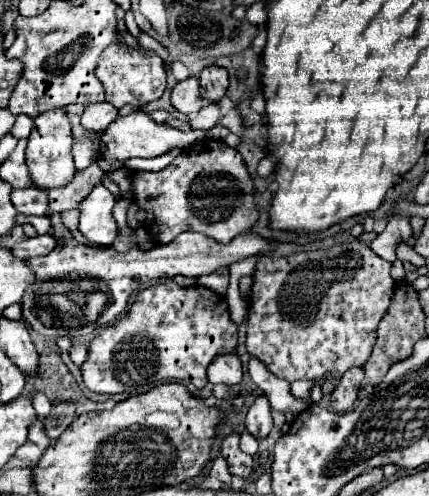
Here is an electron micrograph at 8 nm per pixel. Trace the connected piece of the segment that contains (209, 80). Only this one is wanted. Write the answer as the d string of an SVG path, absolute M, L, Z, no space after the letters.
M217 65L205 67L201 71L199 79L201 79L201 89L205 91L203 97L211 99L211 101L219 101L225 95L227 87L229 87L229 73L227 73L227 69L217 67Z

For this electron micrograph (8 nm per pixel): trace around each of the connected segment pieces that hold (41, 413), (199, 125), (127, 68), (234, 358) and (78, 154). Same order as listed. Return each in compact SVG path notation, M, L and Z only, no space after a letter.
M36 390L31 391L31 395L33 395L33 407L37 412L38 419L44 424L46 418L49 416L50 411L52 409L52 404L48 401L48 397L44 393L35 393L40 392Z
M207 103L199 113L195 113L189 123L193 129L211 129L217 121L219 121L219 109L221 105L219 103Z
M111 45L101 55L101 61L97 65L97 77L101 77L107 89L107 101L113 103L117 109L127 103L131 103L133 107L141 107L163 95L165 81L167 81L167 69L165 69L165 63L155 53L147 57L147 51L139 53L137 49L131 49L129 45L127 47Z
M219 353L209 365L209 383L237 385L241 381L241 361L237 353Z
M79 141L73 143L73 161L77 169L85 169L89 167L99 155L99 147L93 145L93 141Z

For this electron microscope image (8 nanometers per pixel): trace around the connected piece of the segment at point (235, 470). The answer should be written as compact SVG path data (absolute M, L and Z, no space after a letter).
M231 433L223 439L221 445L221 453L229 465L229 473L231 475L241 475L241 477L249 477L253 473L253 457L243 453L239 447L239 433Z

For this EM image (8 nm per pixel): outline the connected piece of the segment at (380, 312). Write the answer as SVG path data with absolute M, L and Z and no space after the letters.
M361 241L301 251L289 257L261 255L257 259L253 279L255 283L249 295L247 351L249 355L261 359L275 377L289 383L299 379L337 379L353 367L363 367L377 341L377 325L383 319L395 291L391 263L381 259L369 245Z

